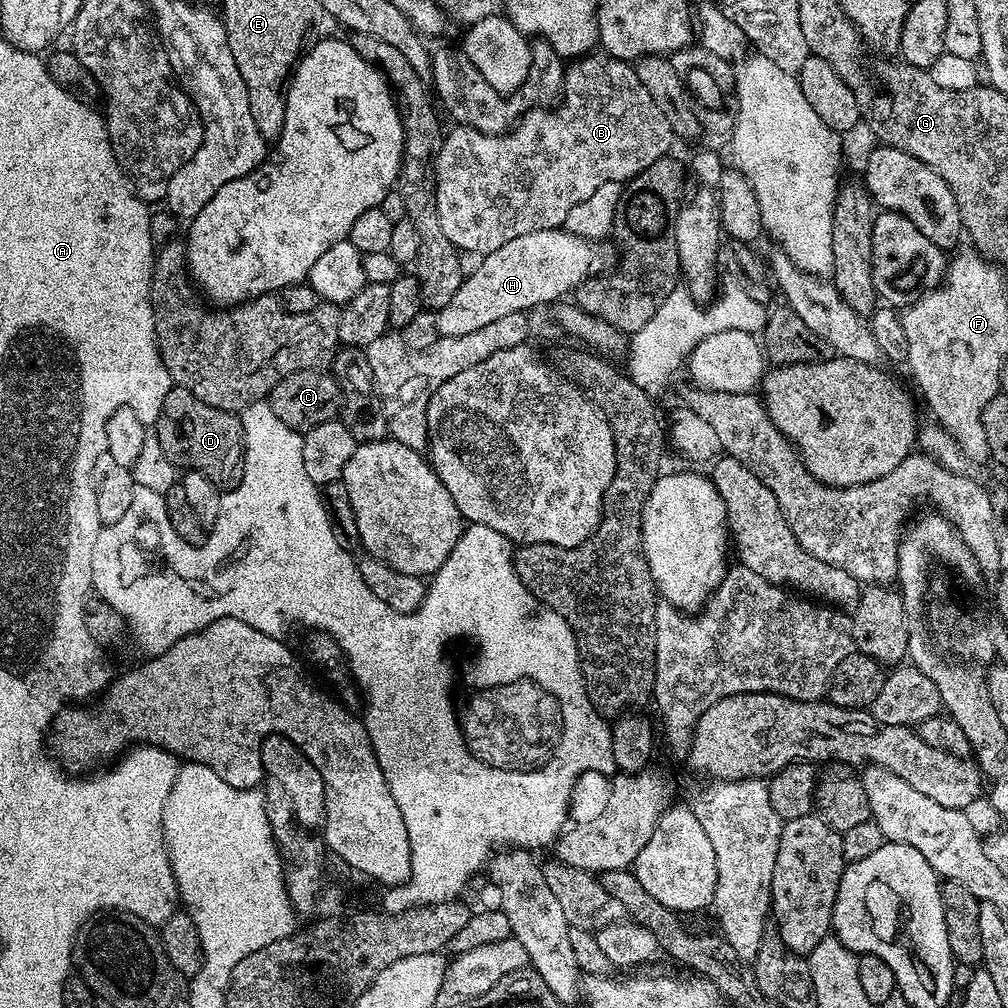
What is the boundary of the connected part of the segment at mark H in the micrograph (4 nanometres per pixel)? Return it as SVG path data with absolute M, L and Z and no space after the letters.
M558 227L518 234L518 238L510 238L506 246L493 252L485 251L482 259L473 272L471 269L465 275L454 298L436 312L441 337L474 334L474 330L482 330L482 326L490 326L490 322L498 322L498 318L506 318L506 314L527 313L528 308L539 304L555 305L582 282L592 276L605 275L617 263L618 249L607 239L587 240Z

